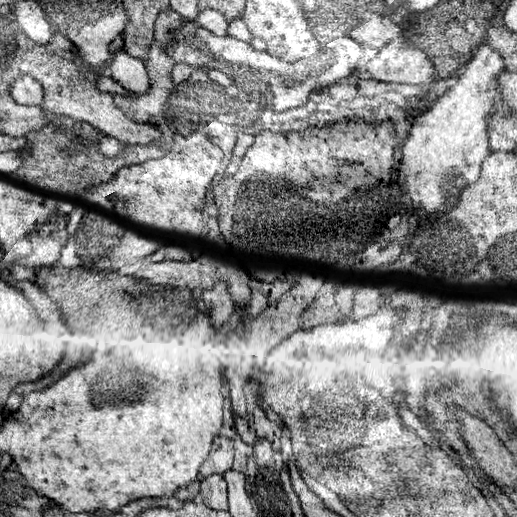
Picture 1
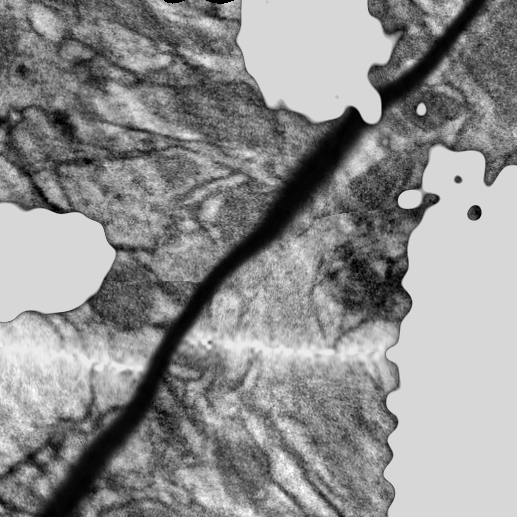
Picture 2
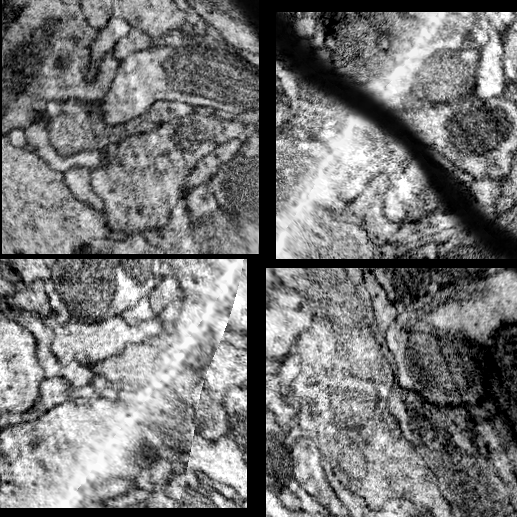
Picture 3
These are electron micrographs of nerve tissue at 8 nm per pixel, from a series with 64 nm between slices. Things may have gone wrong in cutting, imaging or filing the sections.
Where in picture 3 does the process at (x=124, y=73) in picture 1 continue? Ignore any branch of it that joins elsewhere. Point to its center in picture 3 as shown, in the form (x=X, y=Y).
(x=148, y=9)

